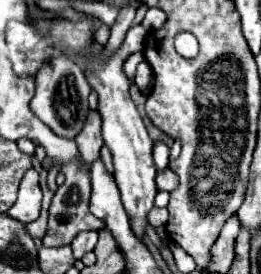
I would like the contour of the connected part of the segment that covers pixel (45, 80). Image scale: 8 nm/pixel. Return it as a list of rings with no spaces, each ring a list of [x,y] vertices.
[[[55,54],[51,60],[43,64],[35,82],[35,96],[31,100],[31,110],[35,112],[35,116],[41,118],[41,122],[45,122],[57,136],[75,138],[75,134],[79,134],[79,130],[83,128],[89,110],[87,96],[91,88],[83,76],[83,70],[65,54]]]

